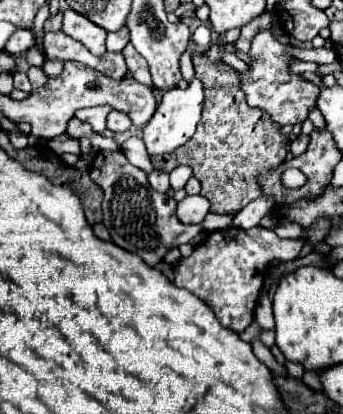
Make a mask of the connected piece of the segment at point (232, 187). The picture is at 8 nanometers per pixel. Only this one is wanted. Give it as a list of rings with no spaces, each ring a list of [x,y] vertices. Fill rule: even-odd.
[[[192,54],[196,78],[204,84],[206,102],[196,134],[178,150],[166,156],[154,156],[156,170],[172,170],[176,164],[192,166],[194,176],[202,182],[202,196],[212,204],[212,212],[238,212],[248,202],[262,194],[258,182],[260,170],[278,168],[288,152],[288,136],[278,132],[278,126],[266,112],[248,106],[246,94],[240,88],[240,72],[222,62],[210,62],[204,54]]]

